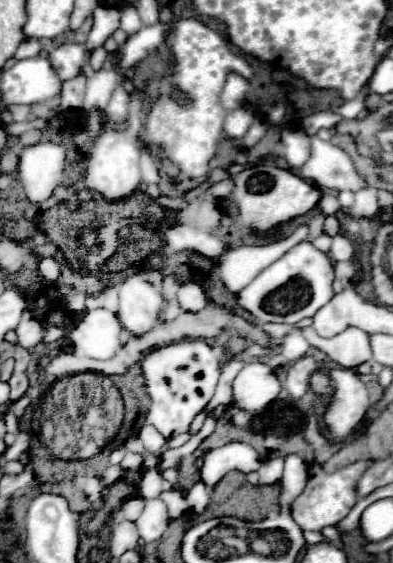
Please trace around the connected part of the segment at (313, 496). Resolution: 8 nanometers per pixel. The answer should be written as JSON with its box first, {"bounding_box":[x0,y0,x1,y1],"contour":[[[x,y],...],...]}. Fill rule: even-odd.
{"bounding_box":[291,461,367,531],"contour":[[[357,461],[353,465],[347,465],[331,475],[327,475],[319,463],[313,463],[309,467],[309,483],[305,487],[305,491],[295,499],[295,503],[291,505],[291,513],[293,519],[299,523],[299,527],[303,531],[321,531],[329,525],[339,523],[357,503],[357,493],[355,493],[355,485],[359,481],[359,477],[365,473],[367,469],[367,461]]]}

